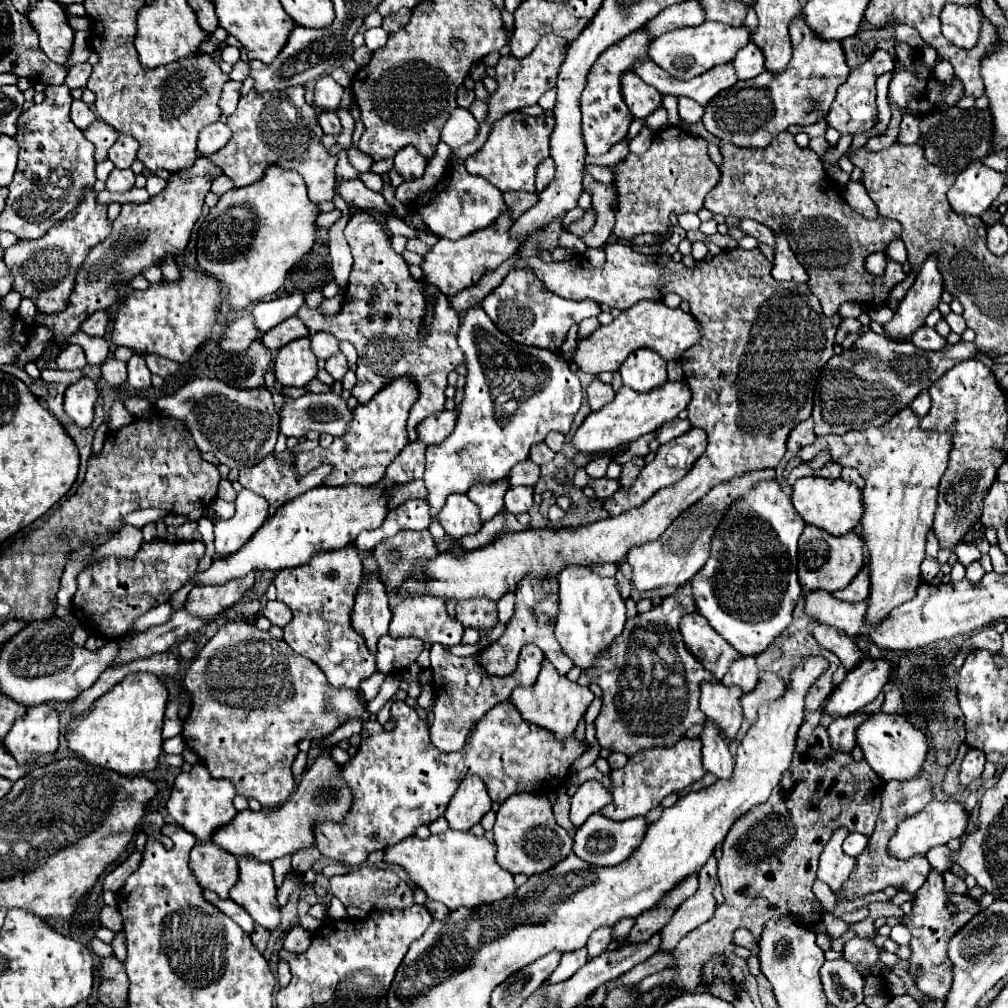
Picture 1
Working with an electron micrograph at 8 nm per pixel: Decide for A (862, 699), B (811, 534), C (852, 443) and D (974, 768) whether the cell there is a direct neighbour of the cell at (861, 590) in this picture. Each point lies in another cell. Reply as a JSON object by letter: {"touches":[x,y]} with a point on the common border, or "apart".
{"A":"apart","B":{"touches":[851,578]},"C":{"touches":[869,579]},"D":"apart"}

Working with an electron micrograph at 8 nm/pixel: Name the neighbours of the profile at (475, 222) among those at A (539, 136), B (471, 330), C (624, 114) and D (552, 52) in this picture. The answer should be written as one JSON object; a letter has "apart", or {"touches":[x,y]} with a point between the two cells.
{"A":{"touches":[482,177]},"B":"apart","C":"apart","D":{"touches":[457,159]}}

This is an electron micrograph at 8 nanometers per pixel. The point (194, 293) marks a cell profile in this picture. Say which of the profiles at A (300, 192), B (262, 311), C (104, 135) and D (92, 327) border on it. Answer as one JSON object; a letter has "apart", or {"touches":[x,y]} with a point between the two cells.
{"A":{"touches":[213,275]},"B":"apart","C":"apart","D":{"touches":[111,321]}}

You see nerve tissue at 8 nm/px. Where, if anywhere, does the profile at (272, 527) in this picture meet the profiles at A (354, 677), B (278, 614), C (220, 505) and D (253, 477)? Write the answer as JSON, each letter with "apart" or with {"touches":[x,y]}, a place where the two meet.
{"A":{"touches":[313,556]},"B":"apart","C":"apart","D":{"touches":[295,497]}}

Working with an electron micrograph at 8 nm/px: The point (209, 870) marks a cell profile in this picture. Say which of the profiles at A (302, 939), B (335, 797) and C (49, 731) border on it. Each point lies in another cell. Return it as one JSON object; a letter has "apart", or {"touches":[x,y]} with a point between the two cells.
{"A":"apart","B":{"touches":[225,850]},"C":"apart"}

